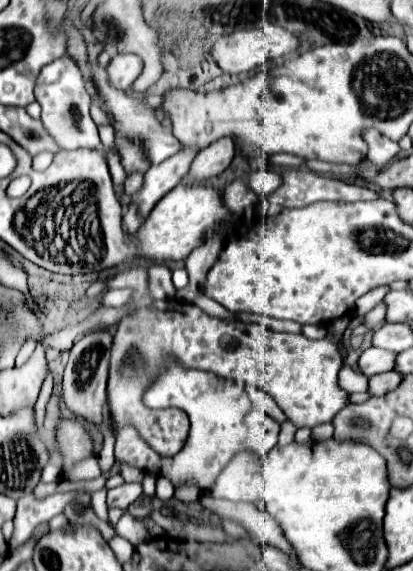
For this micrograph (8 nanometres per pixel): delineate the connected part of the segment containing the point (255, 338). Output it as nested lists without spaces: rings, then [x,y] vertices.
[[[155,300],[145,311],[122,318],[116,329],[108,401],[116,429],[128,421],[134,423],[152,449],[164,457],[176,455],[190,433],[190,421],[184,411],[151,414],[140,401],[144,385],[148,385],[148,377],[152,377],[150,369],[156,369],[164,353],[180,359],[184,367],[212,371],[224,379],[264,389],[296,427],[312,429],[332,421],[344,405],[350,405],[350,393],[338,385],[342,357],[332,335],[326,335],[320,341],[310,341],[304,335],[276,333],[258,323],[246,325],[242,321],[222,321],[210,317],[196,305],[171,305],[166,300]]]

